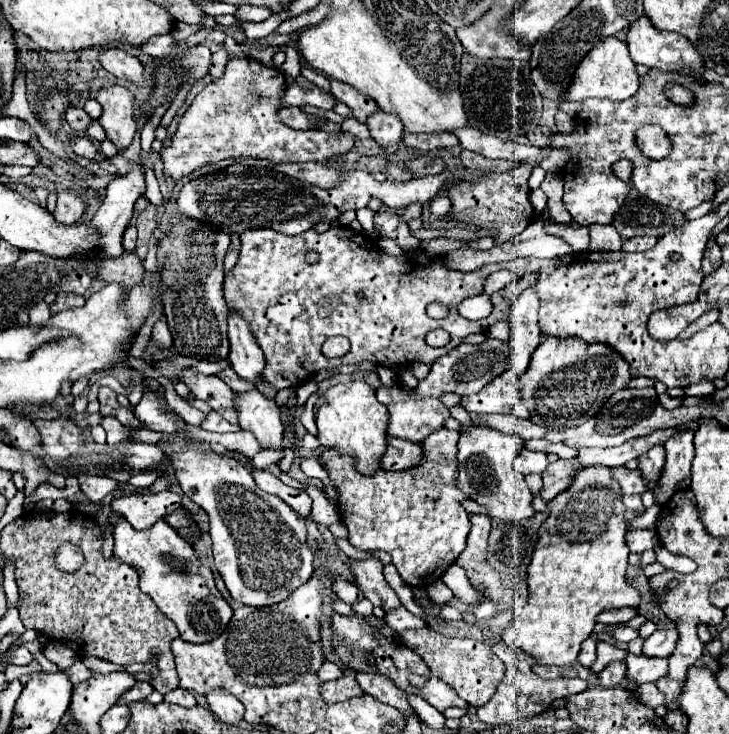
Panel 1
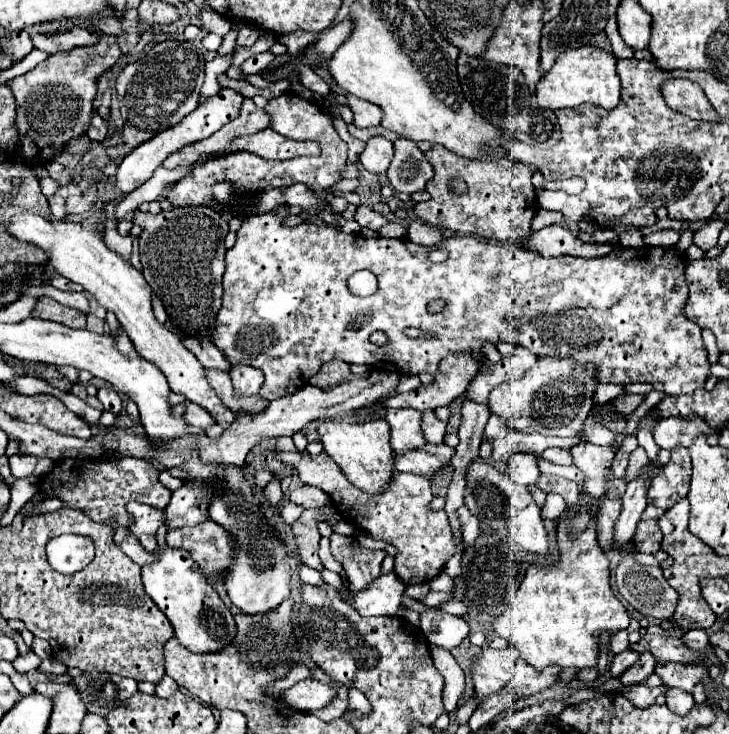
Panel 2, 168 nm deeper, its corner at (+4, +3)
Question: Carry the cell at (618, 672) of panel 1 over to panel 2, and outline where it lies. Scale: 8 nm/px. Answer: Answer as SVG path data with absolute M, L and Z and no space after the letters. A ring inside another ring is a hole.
M624 650L624 652L620 652L620 654L616 654L614 656L614 660L612 660L612 668L610 668L610 674L614 676L614 678L618 678L620 674L624 674L636 660L640 658L640 654L638 652L634 652L634 650Z

